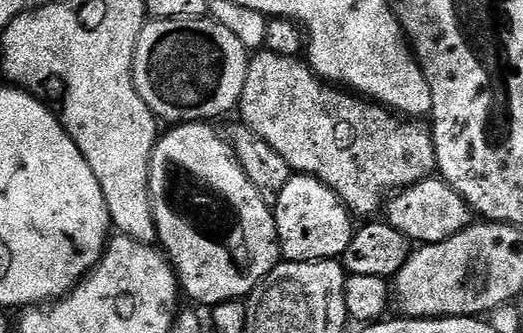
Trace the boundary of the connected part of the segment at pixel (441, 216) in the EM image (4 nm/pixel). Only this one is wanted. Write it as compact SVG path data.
M432 175L407 189L400 189L386 202L385 220L416 246L445 243L473 224L473 214L465 199L449 183Z

